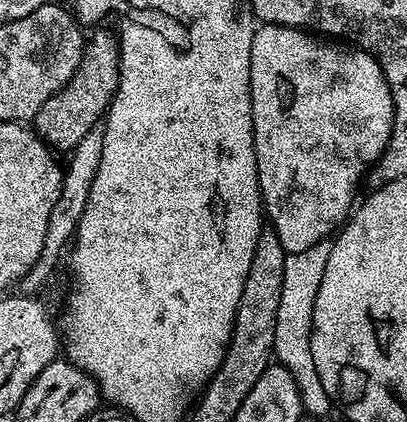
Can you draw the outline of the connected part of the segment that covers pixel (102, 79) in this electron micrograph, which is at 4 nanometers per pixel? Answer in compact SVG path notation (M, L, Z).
M97 31L93 36L90 34L75 77L71 77L71 81L57 95L52 95L47 105L43 105L43 109L39 109L37 116L31 120L37 134L54 152L72 153L79 141L83 141L83 137L87 137L87 133L91 133L91 129L104 120L117 92L120 76L121 49L118 36L108 35L105 31Z

